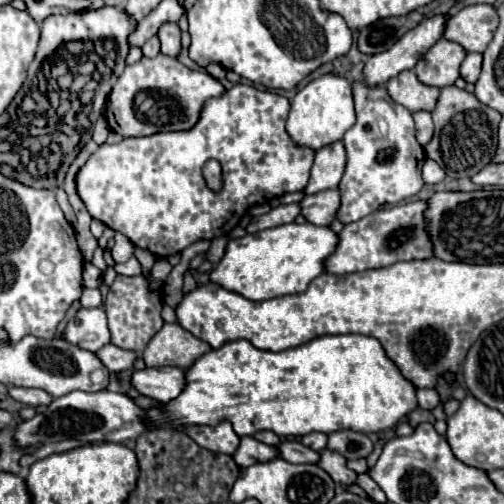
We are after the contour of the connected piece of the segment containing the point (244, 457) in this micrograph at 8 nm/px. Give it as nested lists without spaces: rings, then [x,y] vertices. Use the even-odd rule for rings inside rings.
[[[243,437],[239,449],[235,451],[233,459],[235,463],[239,463],[239,467],[249,467],[255,463],[265,463],[265,461],[273,461],[279,457],[279,449],[259,443],[253,437]]]

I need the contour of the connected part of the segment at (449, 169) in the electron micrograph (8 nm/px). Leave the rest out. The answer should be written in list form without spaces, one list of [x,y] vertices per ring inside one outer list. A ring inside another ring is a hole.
[[[449,85],[441,89],[437,107],[431,115],[435,123],[435,135],[431,143],[427,143],[425,153],[429,159],[435,159],[449,177],[473,177],[493,161],[497,153],[497,125],[501,121],[499,111],[483,107],[473,93]]]

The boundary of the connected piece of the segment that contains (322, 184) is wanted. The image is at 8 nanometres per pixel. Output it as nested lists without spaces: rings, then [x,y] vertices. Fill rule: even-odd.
[[[331,143],[331,147],[323,147],[323,151],[315,153],[315,163],[311,167],[311,177],[305,195],[313,195],[319,191],[335,189],[345,171],[345,147],[343,143]]]

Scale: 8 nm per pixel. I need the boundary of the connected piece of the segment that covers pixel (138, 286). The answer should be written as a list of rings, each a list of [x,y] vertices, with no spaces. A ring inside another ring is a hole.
[[[145,275],[115,277],[105,297],[105,313],[107,313],[113,345],[121,349],[131,349],[131,351],[143,351],[145,343],[149,343],[151,337],[163,327],[161,291],[153,291],[149,285],[151,285],[151,277],[145,277]]]

